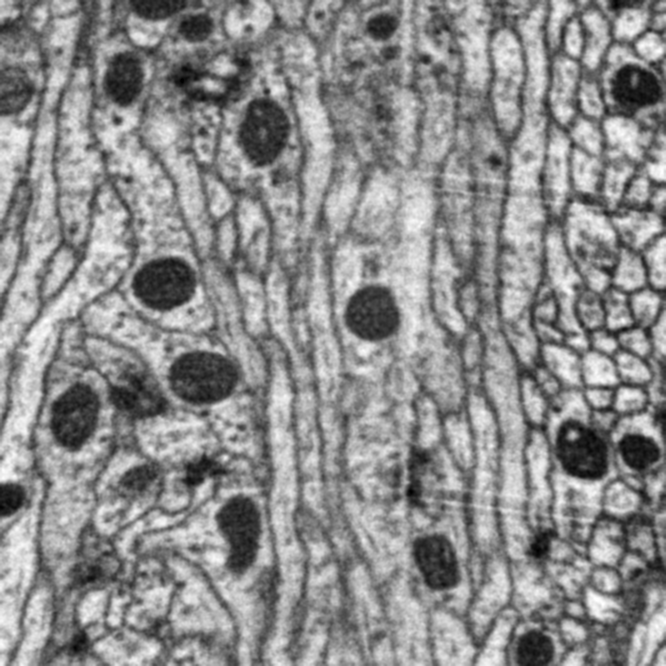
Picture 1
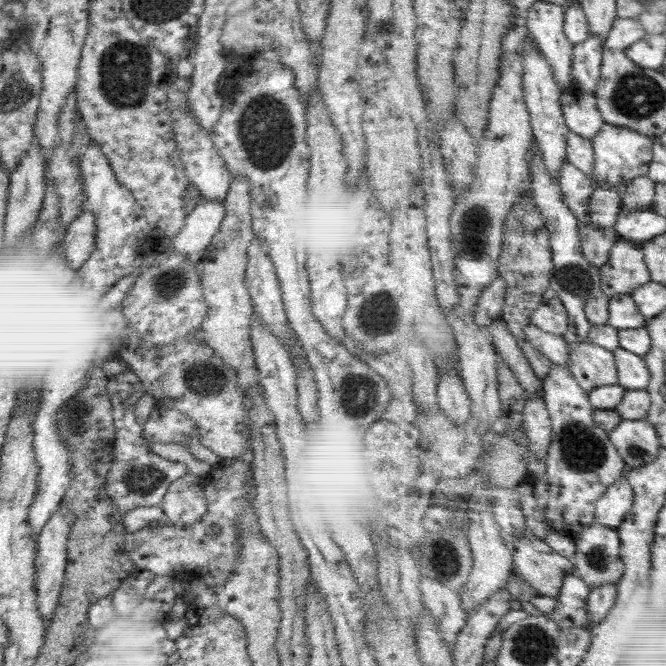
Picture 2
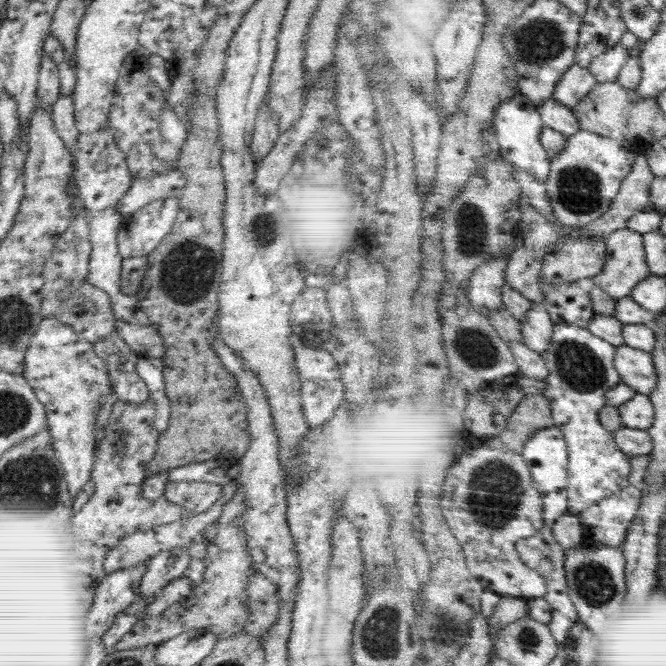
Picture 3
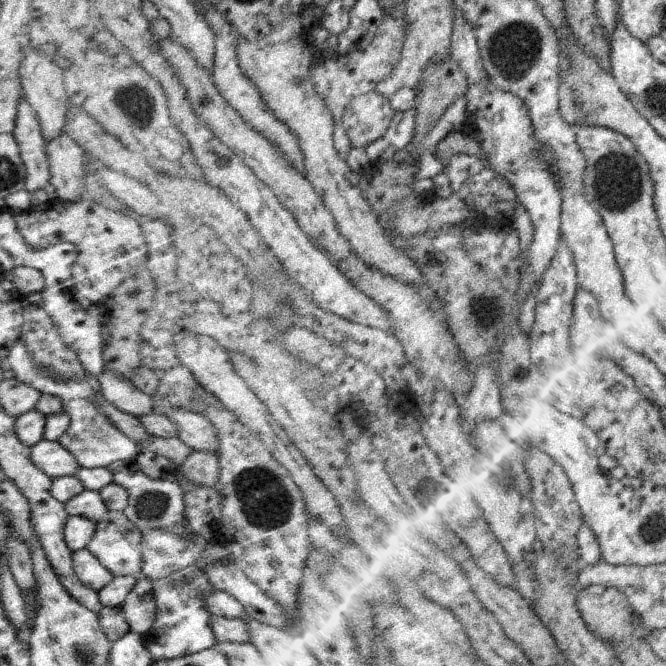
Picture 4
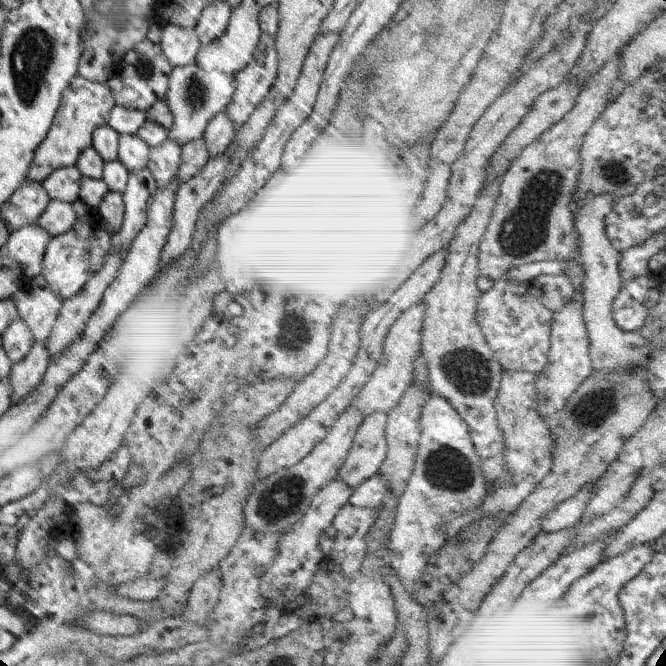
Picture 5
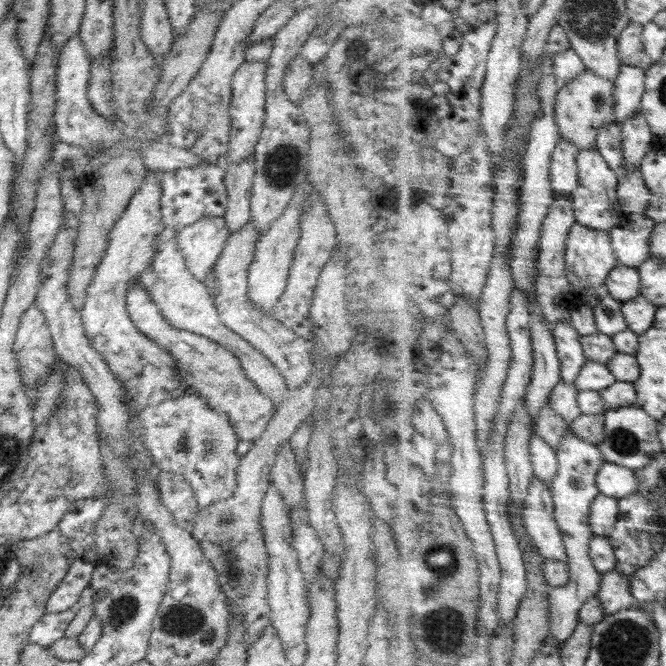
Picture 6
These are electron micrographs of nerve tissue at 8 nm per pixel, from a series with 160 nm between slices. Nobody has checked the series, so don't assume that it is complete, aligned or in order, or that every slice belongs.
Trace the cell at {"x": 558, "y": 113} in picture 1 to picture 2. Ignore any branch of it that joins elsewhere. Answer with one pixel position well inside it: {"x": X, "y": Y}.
{"x": 547, "y": 21}

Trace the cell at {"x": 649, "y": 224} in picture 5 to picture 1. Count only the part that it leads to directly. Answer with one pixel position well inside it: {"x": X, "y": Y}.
{"x": 152, "y": 593}

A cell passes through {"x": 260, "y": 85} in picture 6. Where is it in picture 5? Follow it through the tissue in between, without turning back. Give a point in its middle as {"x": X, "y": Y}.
{"x": 289, "y": 572}

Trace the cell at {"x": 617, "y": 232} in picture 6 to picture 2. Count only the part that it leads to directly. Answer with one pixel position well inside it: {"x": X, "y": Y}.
{"x": 640, "y": 227}

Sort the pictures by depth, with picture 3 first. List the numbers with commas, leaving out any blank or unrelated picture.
3, 4, 2, 1, 5, 6

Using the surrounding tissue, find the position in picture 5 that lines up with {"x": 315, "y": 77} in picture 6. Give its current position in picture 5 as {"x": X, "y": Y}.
{"x": 207, "y": 557}

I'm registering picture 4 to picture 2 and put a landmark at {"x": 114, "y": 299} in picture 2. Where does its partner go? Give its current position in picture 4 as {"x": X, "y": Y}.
{"x": 535, "y": 254}

